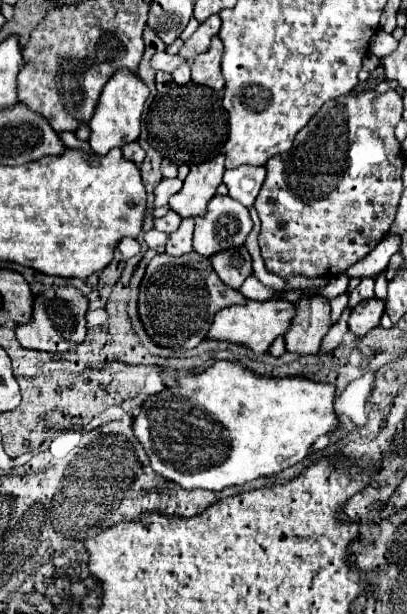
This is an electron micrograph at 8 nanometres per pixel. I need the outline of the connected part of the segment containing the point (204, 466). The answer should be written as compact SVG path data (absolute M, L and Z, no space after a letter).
M217 360L201 374L179 376L177 384L167 388L167 392L171 396L163 394L161 404L151 404L151 408L147 408L149 404L139 406L139 414L133 418L133 432L145 448L151 468L185 490L203 488L219 492L227 486L271 476L303 460L319 436L337 428L333 410L335 388L331 384L313 382L303 376L259 376L239 362Z

